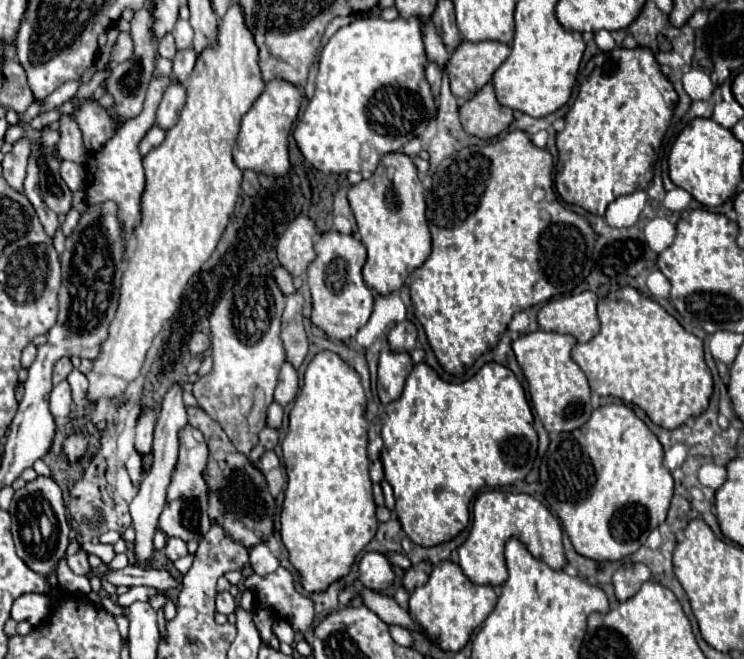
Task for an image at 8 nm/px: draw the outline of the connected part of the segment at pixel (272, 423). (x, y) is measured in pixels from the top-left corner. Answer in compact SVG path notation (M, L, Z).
M271 403L267 409L267 425L271 429L279 429L281 427L281 419L283 419L283 407L277 403Z

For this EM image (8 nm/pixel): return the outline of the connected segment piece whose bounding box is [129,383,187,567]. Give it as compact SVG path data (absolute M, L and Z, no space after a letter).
M177 383L163 397L163 405L161 405L159 419L157 419L157 425L155 425L151 471L147 475L143 475L143 479L139 483L139 493L135 495L135 499L129 505L131 517L133 517L133 527L137 531L137 539L135 539L135 565L139 565L139 567L147 567L151 563L151 559L153 559L153 553L155 553L153 535L157 531L157 521L159 521L161 509L165 507L165 493L167 493L167 487L169 487L169 481L171 481L171 473L173 473L173 469L177 465L177 449L179 449L177 433L185 425L187 425L187 407L183 403L183 387L181 387L181 383Z

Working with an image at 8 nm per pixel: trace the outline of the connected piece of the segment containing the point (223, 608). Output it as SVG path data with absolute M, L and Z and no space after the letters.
M223 591L217 595L217 613L231 615L235 611L235 607L237 607L237 603L229 591Z

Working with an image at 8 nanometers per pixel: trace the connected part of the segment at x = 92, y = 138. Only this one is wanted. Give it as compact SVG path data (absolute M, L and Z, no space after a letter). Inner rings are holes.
M95 99L81 101L79 109L75 111L75 121L83 133L83 143L89 153L99 151L121 127L119 119L113 119L105 107L99 105Z

